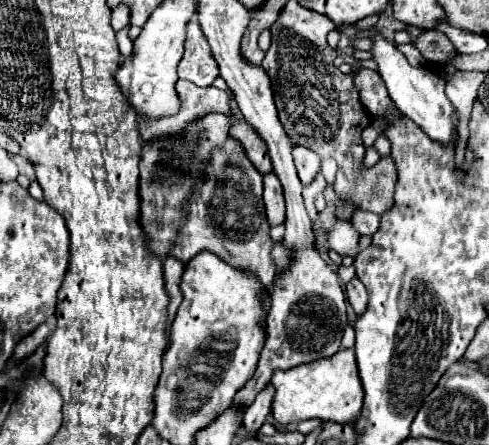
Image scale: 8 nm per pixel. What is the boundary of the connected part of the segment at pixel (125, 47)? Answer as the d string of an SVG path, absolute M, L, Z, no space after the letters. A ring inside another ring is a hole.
M128 28L124 32L118 32L116 34L116 40L118 40L118 46L120 46L120 54L126 58L132 54L132 40L128 38Z

